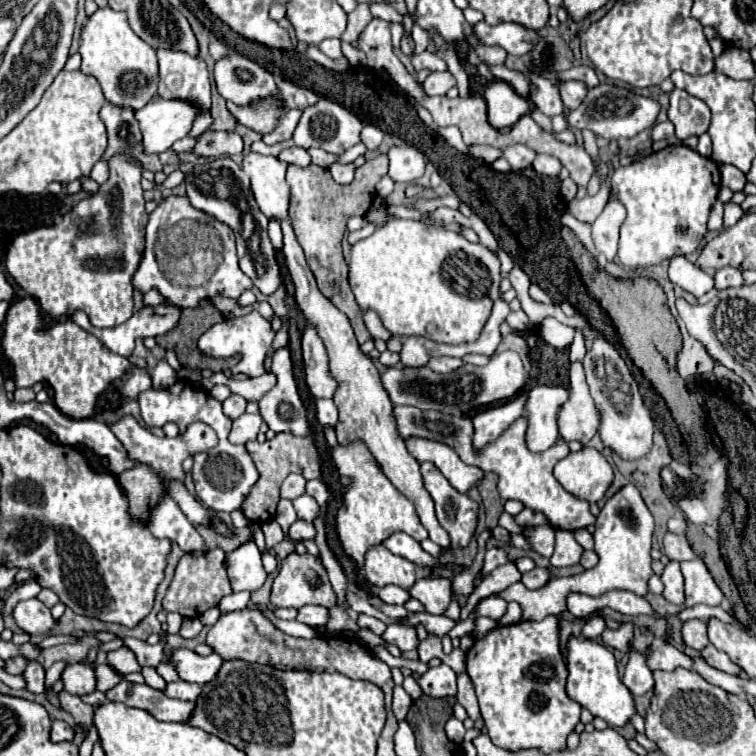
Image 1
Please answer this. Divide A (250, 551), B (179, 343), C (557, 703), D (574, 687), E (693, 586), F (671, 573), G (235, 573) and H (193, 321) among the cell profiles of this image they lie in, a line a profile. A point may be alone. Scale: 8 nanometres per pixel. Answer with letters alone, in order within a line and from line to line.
A G
B H
C
D
E
F

